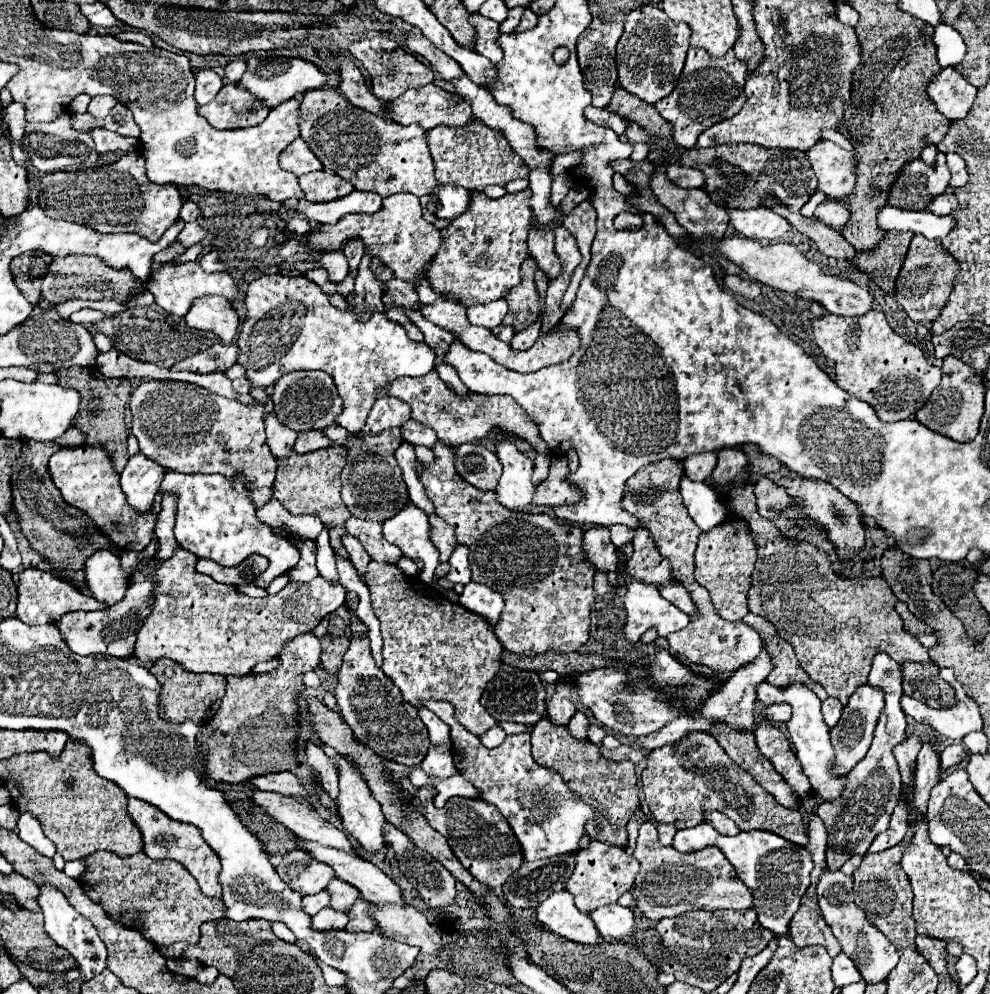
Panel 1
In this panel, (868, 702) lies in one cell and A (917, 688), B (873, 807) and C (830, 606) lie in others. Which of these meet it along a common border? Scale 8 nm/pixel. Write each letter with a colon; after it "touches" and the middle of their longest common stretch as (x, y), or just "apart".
A: apart
B: touches (875, 725)
C: touches (853, 693)

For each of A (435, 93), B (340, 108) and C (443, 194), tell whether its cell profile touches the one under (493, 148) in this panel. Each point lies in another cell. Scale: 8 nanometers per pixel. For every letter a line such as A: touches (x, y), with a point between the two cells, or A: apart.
A: touches (450, 125)
B: touches (432, 159)
C: touches (456, 186)

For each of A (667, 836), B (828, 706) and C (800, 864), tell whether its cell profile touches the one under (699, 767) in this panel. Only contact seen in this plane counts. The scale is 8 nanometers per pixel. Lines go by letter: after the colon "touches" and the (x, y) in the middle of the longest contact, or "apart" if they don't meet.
A: touches (668, 824)
B: apart
C: touches (776, 834)

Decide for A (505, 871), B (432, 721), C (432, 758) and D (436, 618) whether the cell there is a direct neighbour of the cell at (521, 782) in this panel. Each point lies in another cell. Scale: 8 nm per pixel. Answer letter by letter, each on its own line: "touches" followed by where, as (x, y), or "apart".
A: touches (507, 823)
B: touches (443, 721)
C: touches (453, 761)
D: touches (453, 714)

